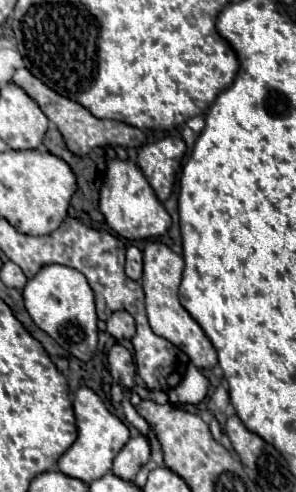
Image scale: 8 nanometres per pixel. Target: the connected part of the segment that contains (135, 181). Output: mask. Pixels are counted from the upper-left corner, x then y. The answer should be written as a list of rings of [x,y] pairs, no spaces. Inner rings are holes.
[[[111,160],[107,166],[107,178],[99,194],[99,208],[105,216],[107,226],[127,240],[145,240],[145,238],[159,238],[171,226],[171,216],[165,212],[163,204],[153,194],[151,186],[147,184],[141,170],[125,160]]]

